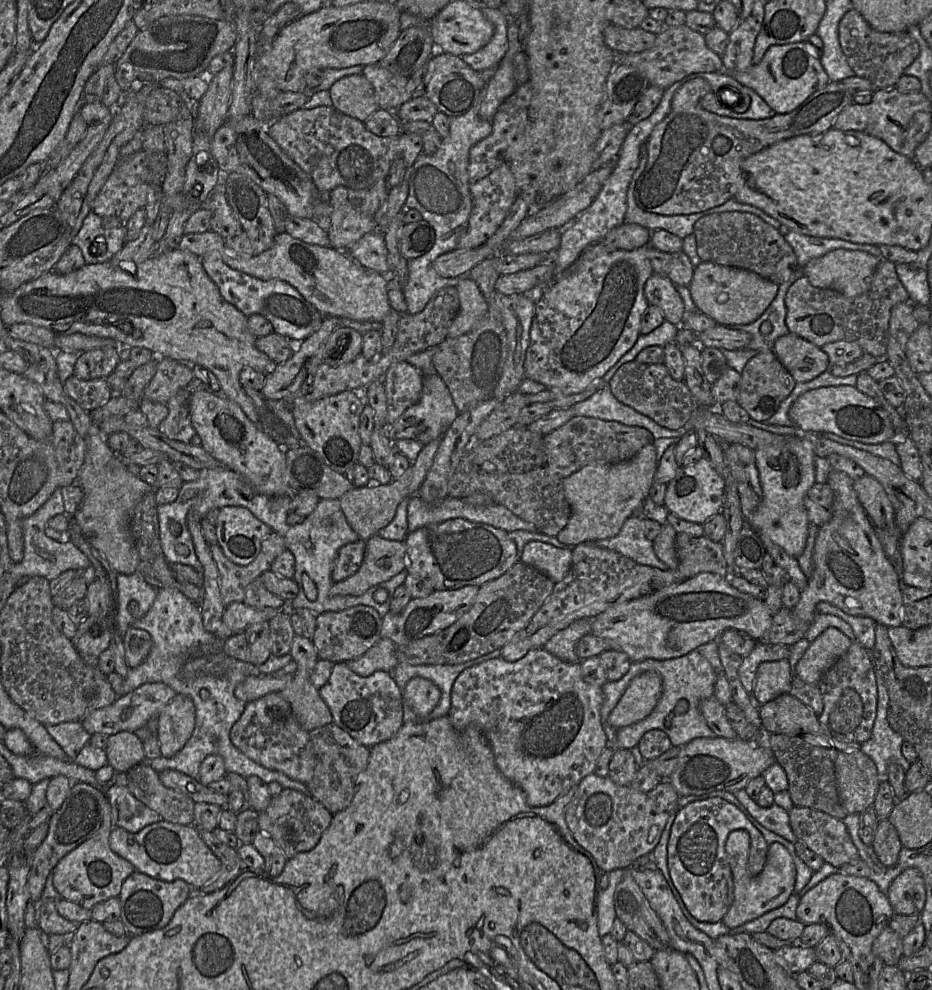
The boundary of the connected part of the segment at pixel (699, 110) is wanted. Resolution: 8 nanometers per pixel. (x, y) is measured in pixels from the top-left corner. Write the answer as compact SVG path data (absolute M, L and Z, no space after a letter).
M694 78L686 82L673 95L667 116L651 132L646 142L647 165L634 190L636 204L644 212L667 216L691 215L724 204L732 199L740 188L741 163L744 159L782 140L826 132L832 128L838 114L853 103L854 96L854 93L841 81L830 81L793 111L786 114L775 114L771 118L753 120L720 116L704 110L699 101L708 91L708 83L701 78Z

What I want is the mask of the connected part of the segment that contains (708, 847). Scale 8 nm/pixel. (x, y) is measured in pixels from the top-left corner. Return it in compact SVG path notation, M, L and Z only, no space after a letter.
M721 798L693 802L679 807L672 824L667 851L669 873L688 911L701 922L722 921L733 902L733 878L725 844L735 830L744 830L749 834L747 870L751 877L755 877L765 866L770 845L733 804Z

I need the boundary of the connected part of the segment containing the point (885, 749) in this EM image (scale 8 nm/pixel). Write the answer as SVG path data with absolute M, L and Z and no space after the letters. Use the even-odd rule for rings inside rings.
M876 673L877 682L877 712L869 740L860 744L860 751L867 755L876 765L879 776L887 774L890 763L899 764L904 772L910 764L903 756L901 747L904 742L902 736L896 733L889 725L887 711L889 695L887 687L880 673Z

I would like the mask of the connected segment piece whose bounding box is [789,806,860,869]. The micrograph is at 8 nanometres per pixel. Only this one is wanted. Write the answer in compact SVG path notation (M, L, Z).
M793 806L790 826L798 842L819 855L824 863L839 869L859 858L842 820L808 807Z

